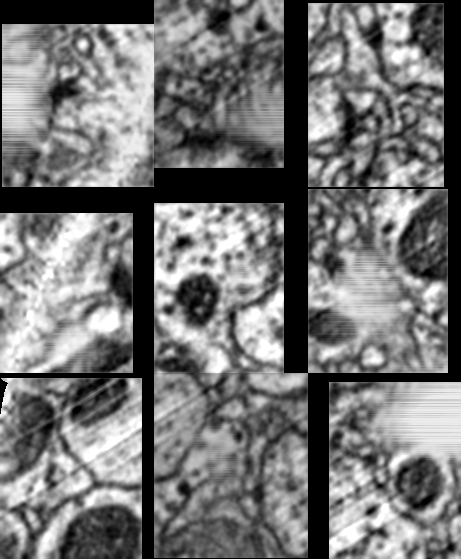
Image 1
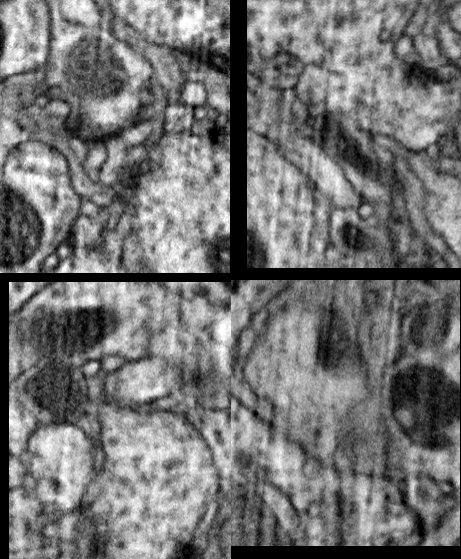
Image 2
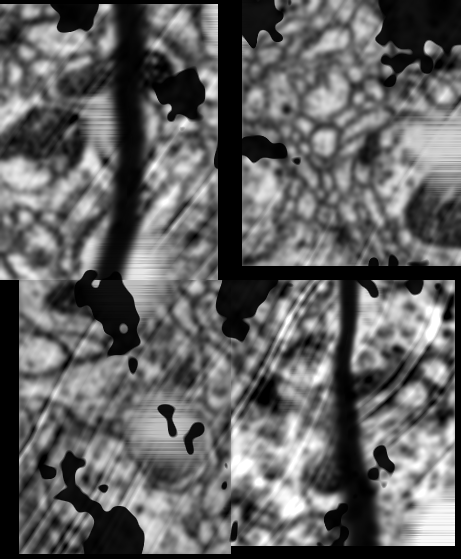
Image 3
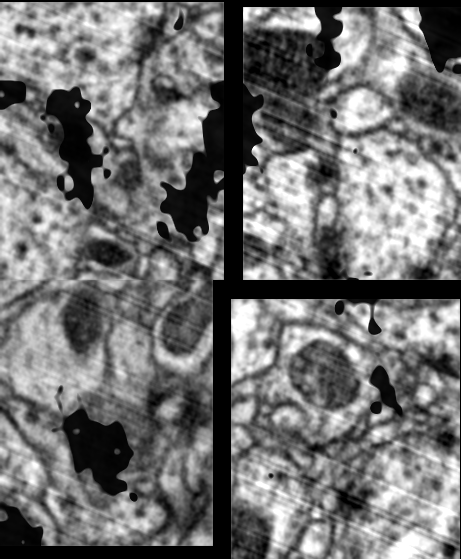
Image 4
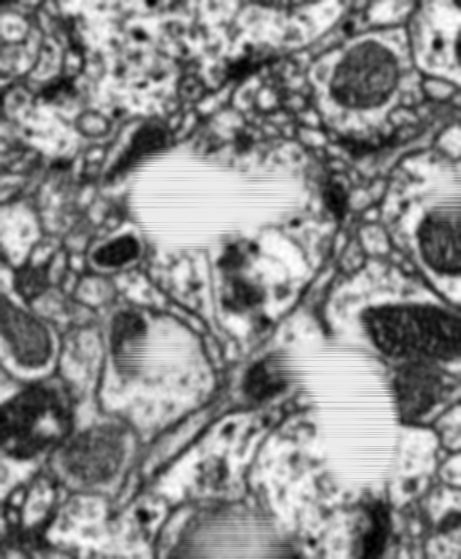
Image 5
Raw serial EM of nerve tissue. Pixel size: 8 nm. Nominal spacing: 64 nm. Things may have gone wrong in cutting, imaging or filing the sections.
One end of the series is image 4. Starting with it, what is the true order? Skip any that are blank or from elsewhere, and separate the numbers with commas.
4, 5, 2, 1, 3

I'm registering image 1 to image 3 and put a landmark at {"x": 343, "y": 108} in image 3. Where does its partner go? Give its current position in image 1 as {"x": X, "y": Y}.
{"x": 332, "y": 136}

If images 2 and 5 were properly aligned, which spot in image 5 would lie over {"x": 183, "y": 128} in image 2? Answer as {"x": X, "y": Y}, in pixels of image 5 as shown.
{"x": 276, "y": 135}

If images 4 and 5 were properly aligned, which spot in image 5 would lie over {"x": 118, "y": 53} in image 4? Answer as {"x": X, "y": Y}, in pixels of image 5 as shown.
{"x": 105, "y": 52}

